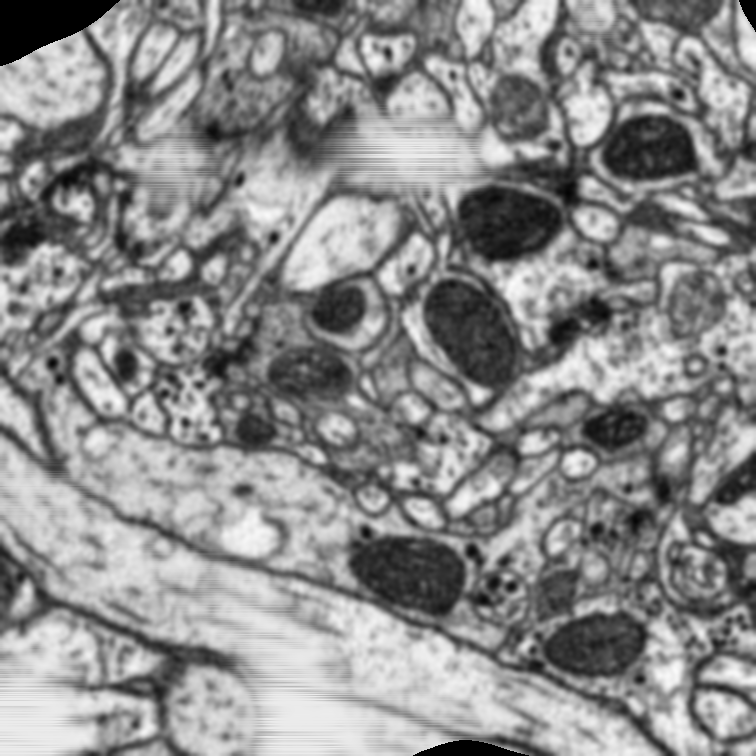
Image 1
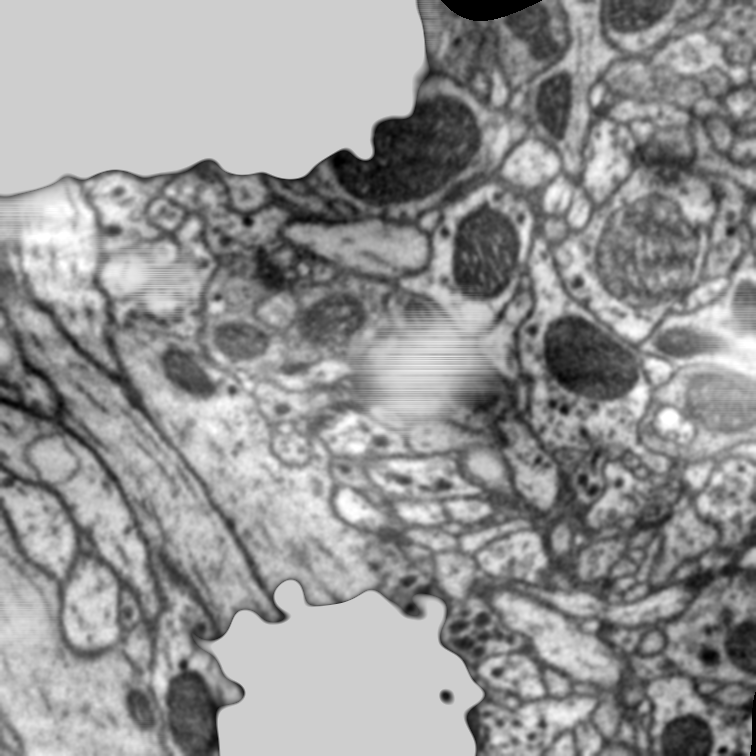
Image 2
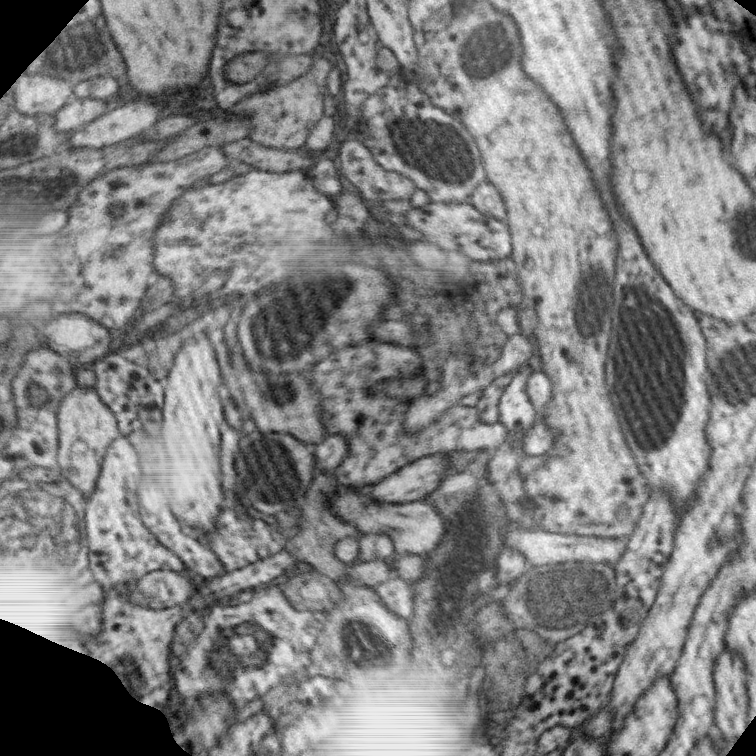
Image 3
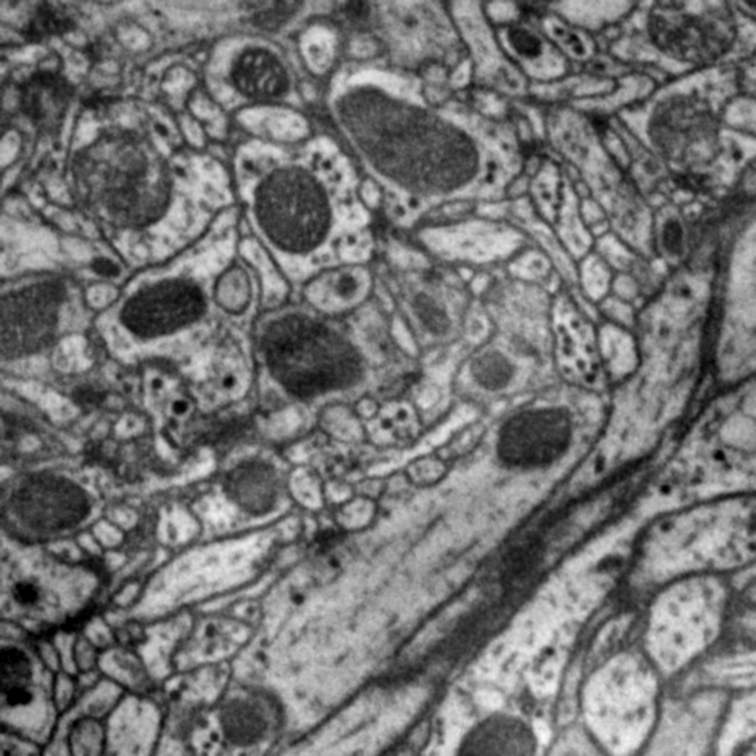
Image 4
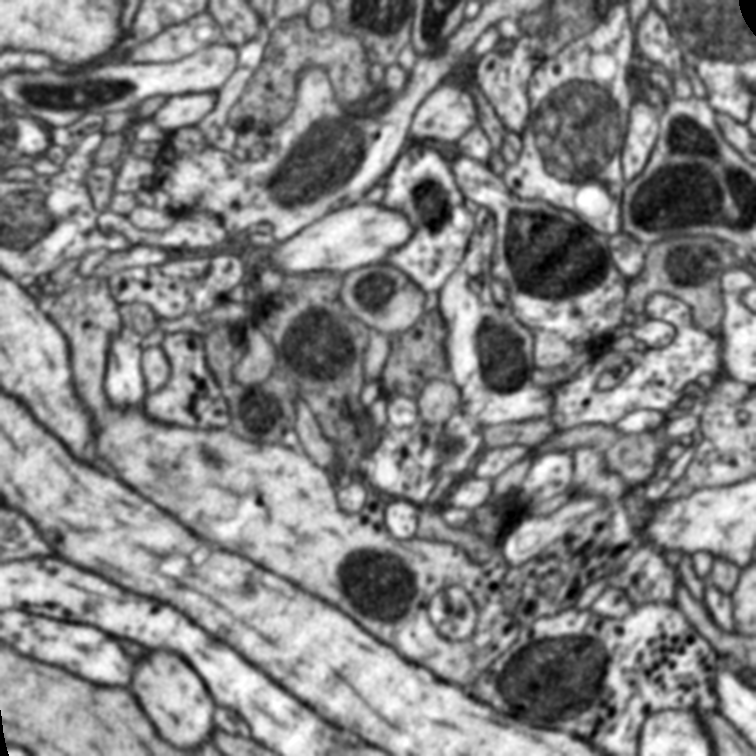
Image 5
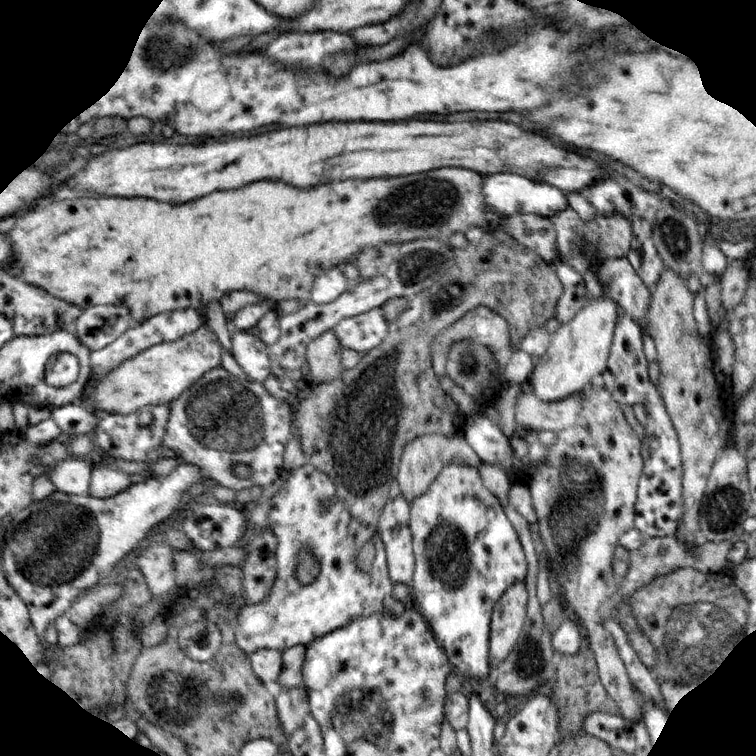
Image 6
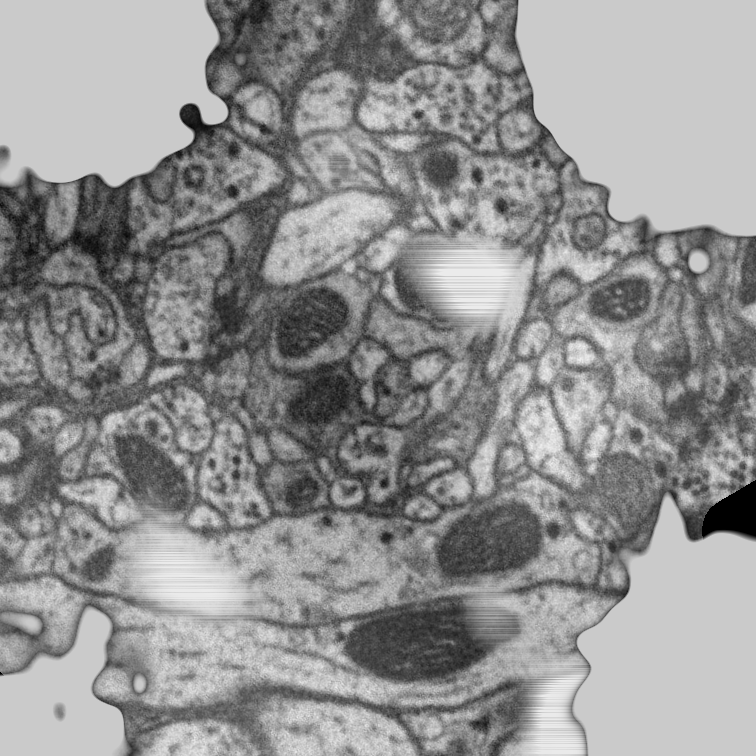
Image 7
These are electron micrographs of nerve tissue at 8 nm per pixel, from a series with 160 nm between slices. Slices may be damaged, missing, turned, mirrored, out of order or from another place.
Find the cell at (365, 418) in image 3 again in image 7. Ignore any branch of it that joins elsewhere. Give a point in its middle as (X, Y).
(369, 356)

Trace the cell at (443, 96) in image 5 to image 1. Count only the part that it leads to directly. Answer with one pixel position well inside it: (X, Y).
(419, 96)

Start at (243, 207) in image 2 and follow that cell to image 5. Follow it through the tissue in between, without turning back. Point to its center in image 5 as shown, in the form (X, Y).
(141, 256)

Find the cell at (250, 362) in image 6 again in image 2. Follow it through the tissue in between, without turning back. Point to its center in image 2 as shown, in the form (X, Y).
(467, 511)

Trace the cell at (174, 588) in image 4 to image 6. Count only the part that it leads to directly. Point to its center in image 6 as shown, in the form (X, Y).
(158, 374)

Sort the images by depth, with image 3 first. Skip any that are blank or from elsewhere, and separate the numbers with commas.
3, 7, 1, 5, 2, 4, 6

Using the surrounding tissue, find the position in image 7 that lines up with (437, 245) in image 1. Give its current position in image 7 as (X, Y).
(389, 220)

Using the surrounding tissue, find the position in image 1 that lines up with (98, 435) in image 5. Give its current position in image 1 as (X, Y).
(110, 475)

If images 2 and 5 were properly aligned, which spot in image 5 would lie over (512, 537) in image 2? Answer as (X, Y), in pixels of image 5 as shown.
(535, 468)

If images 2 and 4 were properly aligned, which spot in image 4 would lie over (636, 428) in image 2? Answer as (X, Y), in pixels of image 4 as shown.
(120, 370)

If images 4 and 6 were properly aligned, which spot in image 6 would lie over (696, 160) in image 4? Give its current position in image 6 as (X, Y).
(755, 279)

